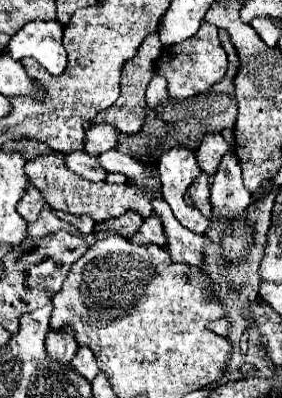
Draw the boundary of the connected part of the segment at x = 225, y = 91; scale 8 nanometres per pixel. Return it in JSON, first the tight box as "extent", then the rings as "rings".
{"extent":[116,29,240,169],"rings":[[[220,29],[220,41],[222,41],[222,47],[228,53],[226,77],[220,83],[216,83],[208,93],[202,93],[198,97],[184,99],[184,101],[168,99],[168,103],[162,103],[156,109],[146,109],[144,127],[140,129],[140,133],[122,135],[118,145],[116,145],[118,151],[128,153],[130,157],[136,157],[136,161],[140,161],[142,165],[152,165],[156,169],[162,153],[166,153],[168,149],[174,149],[176,145],[196,149],[206,133],[220,133],[226,127],[230,127],[230,129],[234,127],[236,113],[238,113],[236,93],[234,93],[234,77],[238,73],[240,59],[238,59],[238,53],[236,53],[236,49],[234,49],[234,45],[232,45],[232,41],[230,41],[230,37],[224,29]]]}

